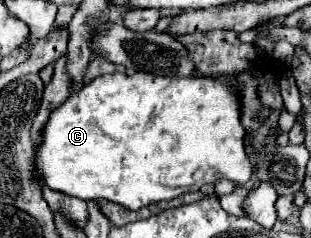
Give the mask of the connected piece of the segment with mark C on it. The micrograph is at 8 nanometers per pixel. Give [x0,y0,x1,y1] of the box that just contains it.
[35,72,253,210]

